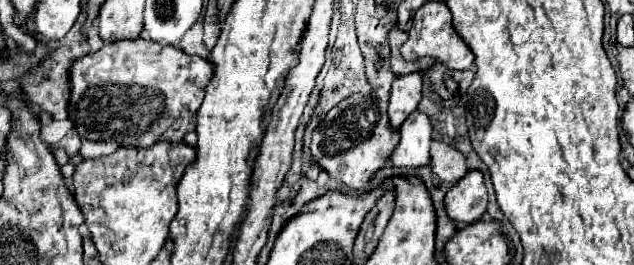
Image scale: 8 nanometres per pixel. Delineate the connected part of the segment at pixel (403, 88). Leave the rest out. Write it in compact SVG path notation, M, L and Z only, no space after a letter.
M414 72L408 76L400 76L392 84L390 92L390 128L400 128L400 124L418 108L418 102L422 98L422 74Z

